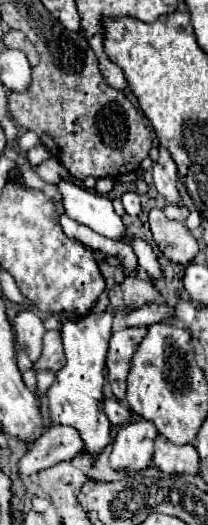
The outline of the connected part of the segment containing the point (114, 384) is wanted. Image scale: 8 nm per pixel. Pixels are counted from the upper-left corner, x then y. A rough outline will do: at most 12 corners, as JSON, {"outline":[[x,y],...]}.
{"outline":[[146,327],[112,333],[110,389],[116,399],[126,395],[130,359],[146,335]]}

